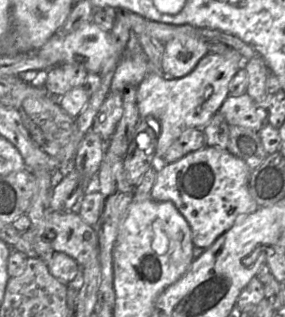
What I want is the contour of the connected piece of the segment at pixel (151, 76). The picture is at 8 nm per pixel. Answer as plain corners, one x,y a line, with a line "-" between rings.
228,47
228,51
223,54
206,54
189,74
181,78
168,78
159,70
150,68
137,86
136,100
140,118
153,116
160,121
161,132
155,150
158,165
183,131
188,128
203,128
219,111
229,95
230,81
243,67
243,63
241,55

